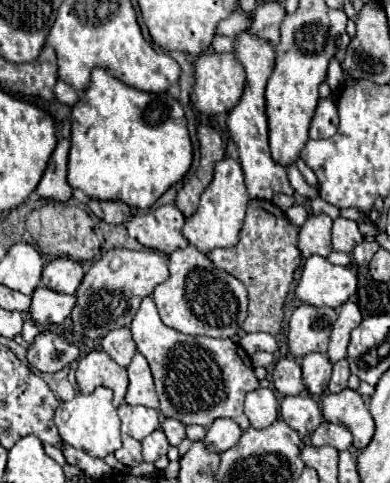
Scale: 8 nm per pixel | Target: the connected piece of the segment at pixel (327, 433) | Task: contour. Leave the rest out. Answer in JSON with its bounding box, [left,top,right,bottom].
[312,423,352,451]

